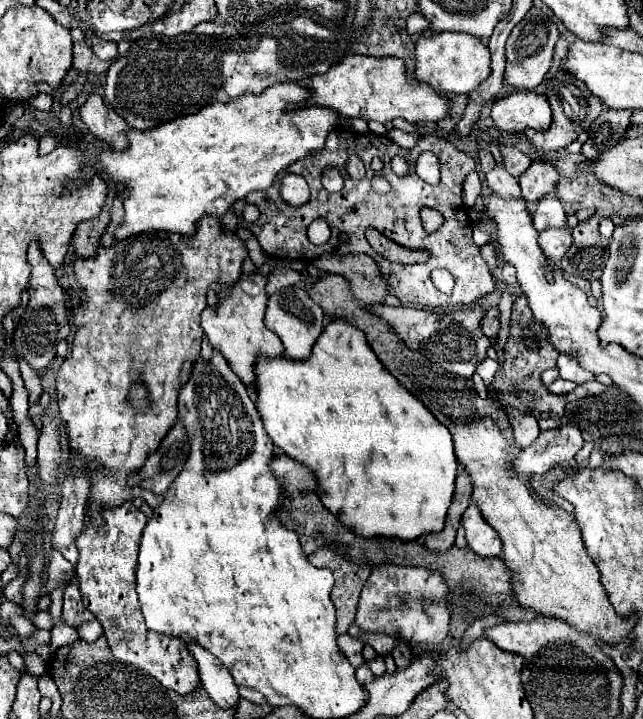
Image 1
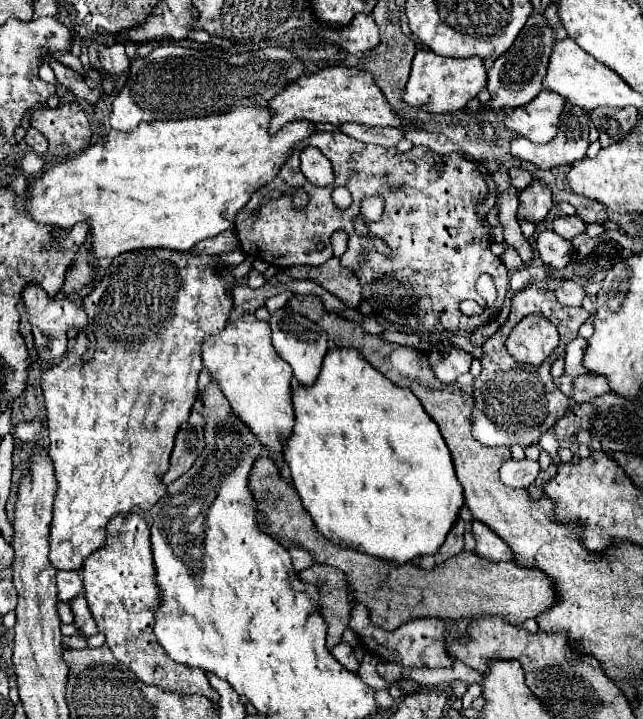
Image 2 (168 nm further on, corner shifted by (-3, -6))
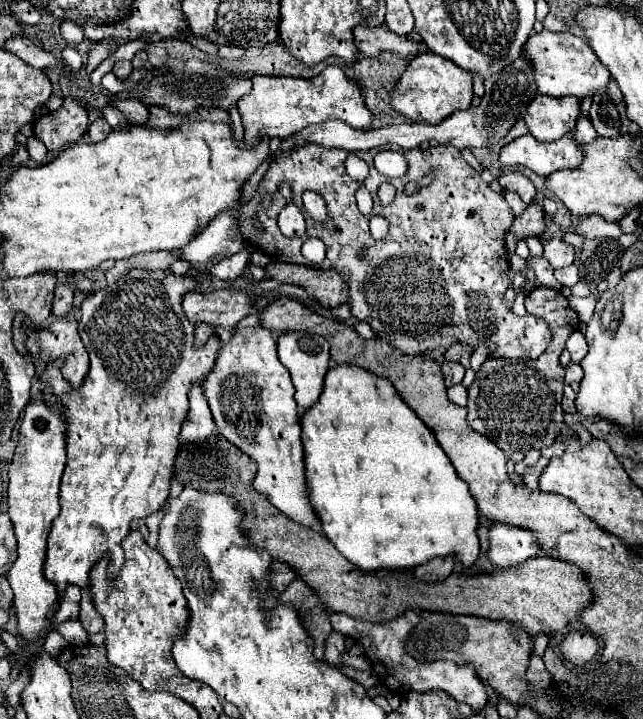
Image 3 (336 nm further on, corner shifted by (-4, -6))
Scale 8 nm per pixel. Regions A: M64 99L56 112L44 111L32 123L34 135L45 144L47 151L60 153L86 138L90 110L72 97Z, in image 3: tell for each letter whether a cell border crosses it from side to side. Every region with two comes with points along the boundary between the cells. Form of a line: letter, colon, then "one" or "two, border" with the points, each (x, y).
A: one

